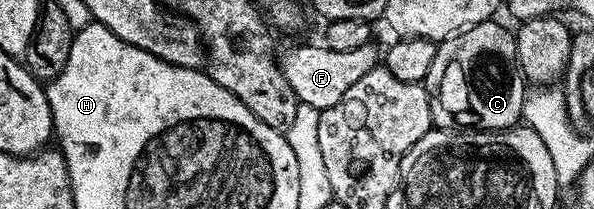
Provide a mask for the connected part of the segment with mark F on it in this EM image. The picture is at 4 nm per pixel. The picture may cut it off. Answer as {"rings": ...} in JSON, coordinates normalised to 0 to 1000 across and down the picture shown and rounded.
{"rings":[[[628,196],[606,211],[606,230],[591,230],[588,249],[559,249],[545,211],[535,220],[495,220],[471,258],[471,321],[478,383],[498,440],[503,493],[510,512],[524,507],[529,536],[540,536],[559,517],[559,498],[572,498],[572,478],[582,464],[586,421],[613,364],[628,316],[638,311],[640,239],[630,225]]]}

